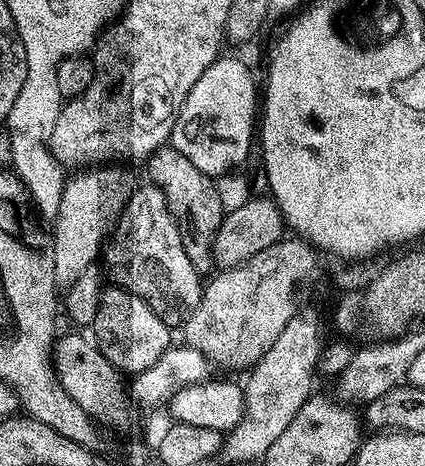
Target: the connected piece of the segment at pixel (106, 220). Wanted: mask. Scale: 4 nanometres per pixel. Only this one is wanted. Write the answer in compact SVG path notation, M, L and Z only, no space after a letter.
M93 167L78 172L81 174L64 184L61 207L57 207L57 215L53 218L55 242L49 246L56 286L71 286L85 267L100 260L105 242L110 238L111 230L115 228L133 192L131 177L123 169L126 168Z

